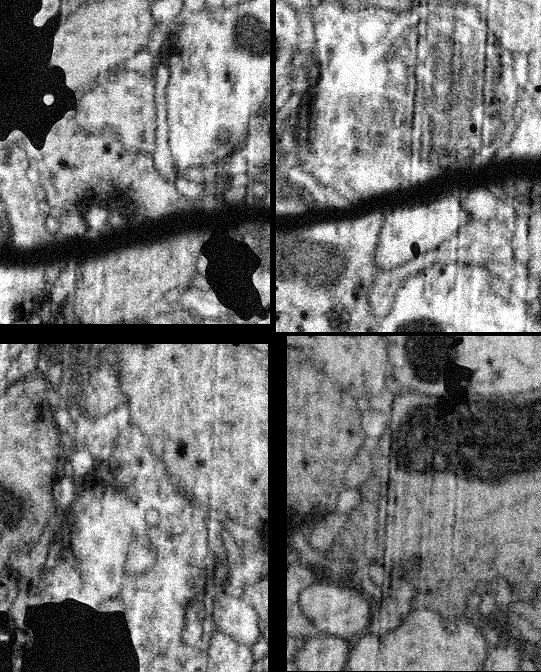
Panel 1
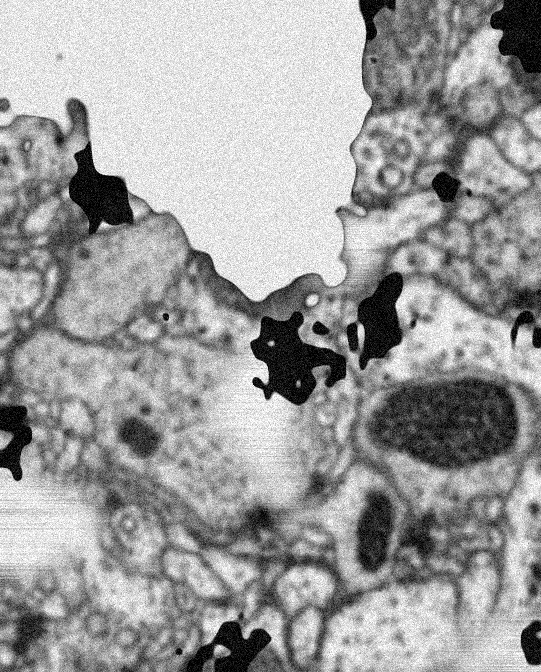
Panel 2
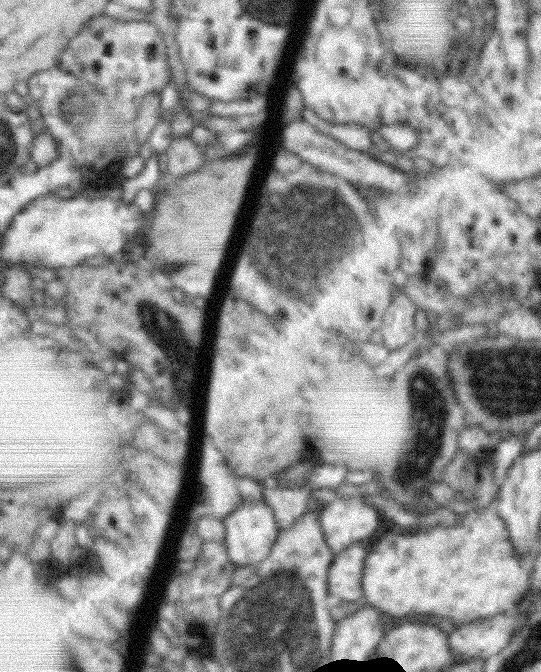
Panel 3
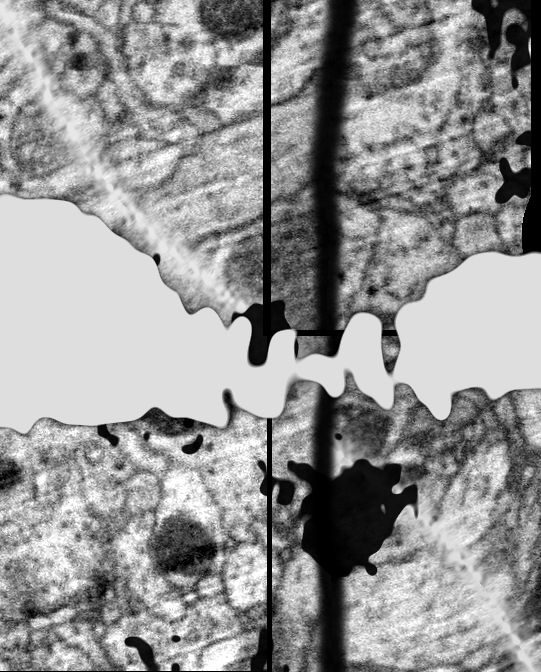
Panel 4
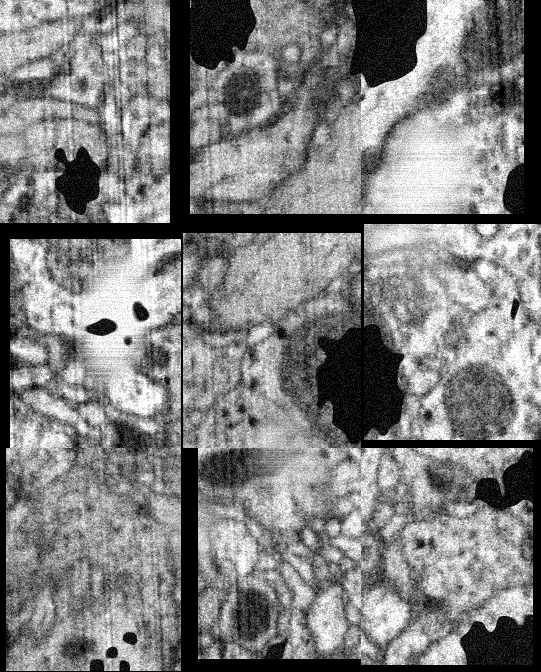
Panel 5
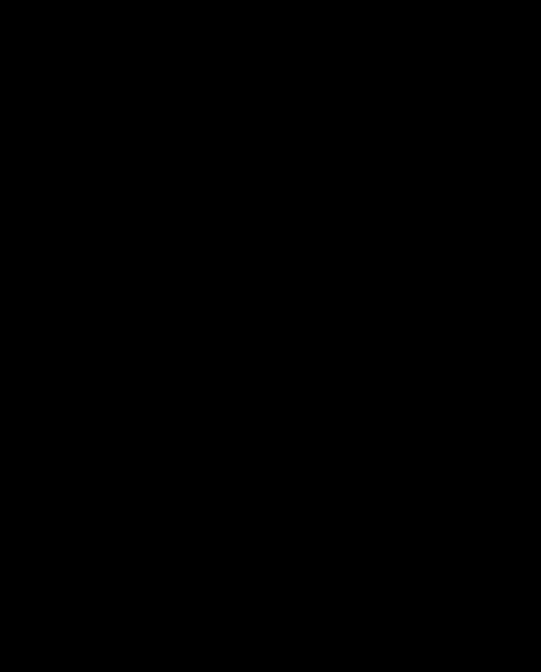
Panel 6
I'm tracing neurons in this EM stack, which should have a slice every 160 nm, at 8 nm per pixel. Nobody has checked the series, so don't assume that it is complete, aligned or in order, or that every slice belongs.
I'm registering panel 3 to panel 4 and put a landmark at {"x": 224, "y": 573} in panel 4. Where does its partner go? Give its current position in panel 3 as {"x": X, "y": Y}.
{"x": 235, "y": 518}

